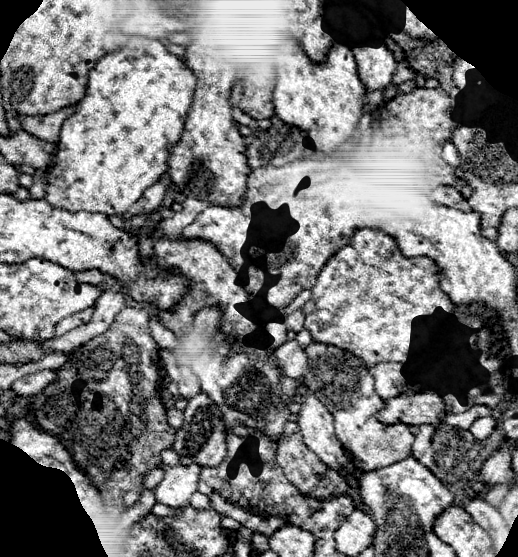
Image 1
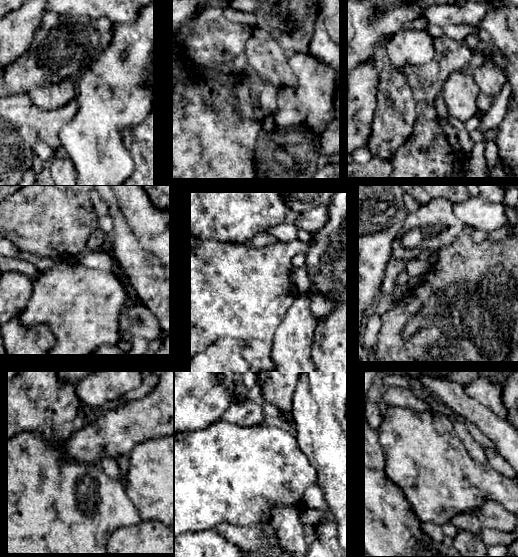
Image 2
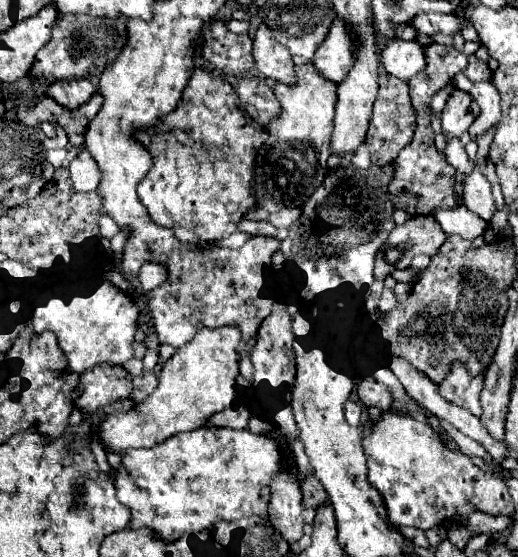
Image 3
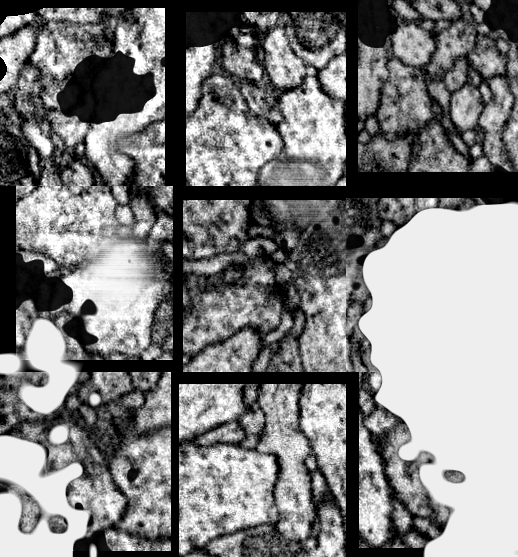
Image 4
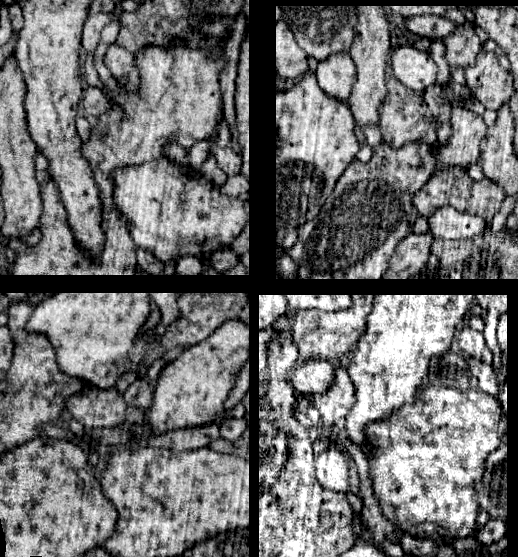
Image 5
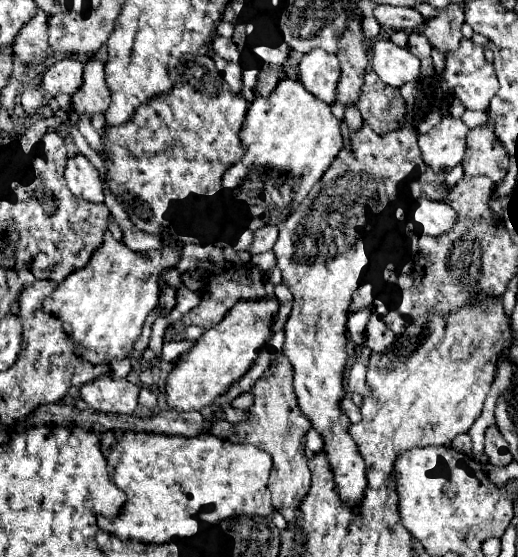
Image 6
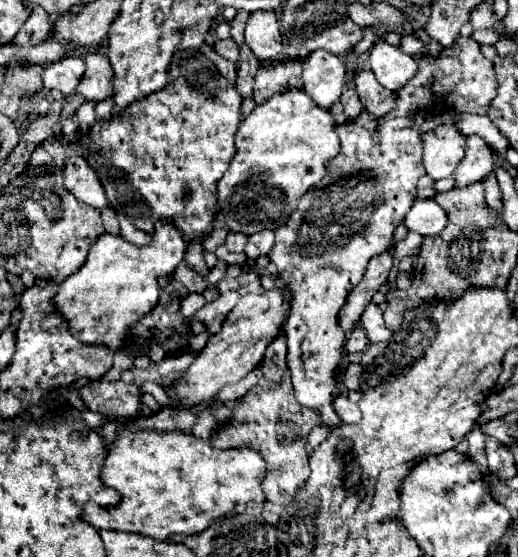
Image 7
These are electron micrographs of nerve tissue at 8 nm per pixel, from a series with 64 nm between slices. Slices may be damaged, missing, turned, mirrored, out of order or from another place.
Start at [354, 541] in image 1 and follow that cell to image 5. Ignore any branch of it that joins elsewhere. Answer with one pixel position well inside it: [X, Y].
[416, 69]

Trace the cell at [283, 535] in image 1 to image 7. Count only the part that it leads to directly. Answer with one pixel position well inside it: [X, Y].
[443, 148]

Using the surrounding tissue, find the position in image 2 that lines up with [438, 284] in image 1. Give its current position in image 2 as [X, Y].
[141, 127]

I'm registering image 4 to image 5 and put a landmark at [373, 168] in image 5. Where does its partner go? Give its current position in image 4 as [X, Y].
[369, 148]

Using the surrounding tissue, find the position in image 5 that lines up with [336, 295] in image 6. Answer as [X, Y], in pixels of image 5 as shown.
[67, 12]

